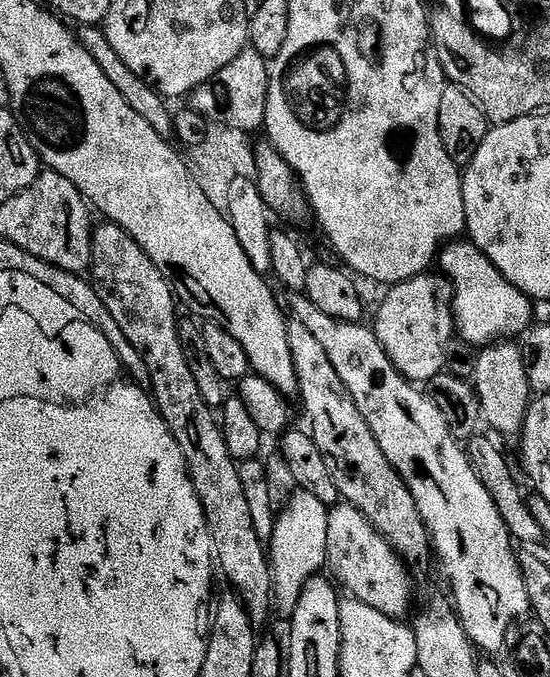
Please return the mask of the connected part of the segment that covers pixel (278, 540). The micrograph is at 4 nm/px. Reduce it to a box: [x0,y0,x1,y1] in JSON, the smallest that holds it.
[268,489,329,616]

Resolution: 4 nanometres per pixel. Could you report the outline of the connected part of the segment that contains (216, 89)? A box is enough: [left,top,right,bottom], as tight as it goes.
[192,48,271,134]

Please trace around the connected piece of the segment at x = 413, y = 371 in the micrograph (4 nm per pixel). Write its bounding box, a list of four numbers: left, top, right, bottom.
[374,275,456,382]

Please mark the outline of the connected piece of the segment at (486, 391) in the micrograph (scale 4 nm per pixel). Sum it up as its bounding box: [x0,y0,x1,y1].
[474,342,534,437]

